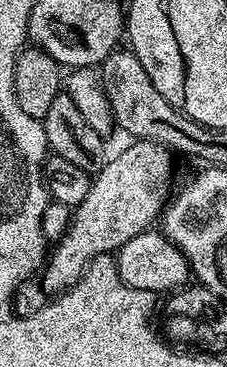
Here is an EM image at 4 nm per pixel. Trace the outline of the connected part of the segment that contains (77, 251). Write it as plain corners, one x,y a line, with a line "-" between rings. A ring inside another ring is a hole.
134,140
131,143
127,150
120,151
110,163
107,161
93,175
88,188
88,196
84,196
84,200
80,200
80,204
73,207
70,225
66,227
64,236
53,243
40,271
42,286
47,290
47,295
57,296
69,290
86,273
91,260
99,258
101,254
113,255
121,246
128,244
128,240
132,240
132,236
140,236
159,221
164,203
172,194
170,173
173,172
174,166
170,163
171,151
155,142

